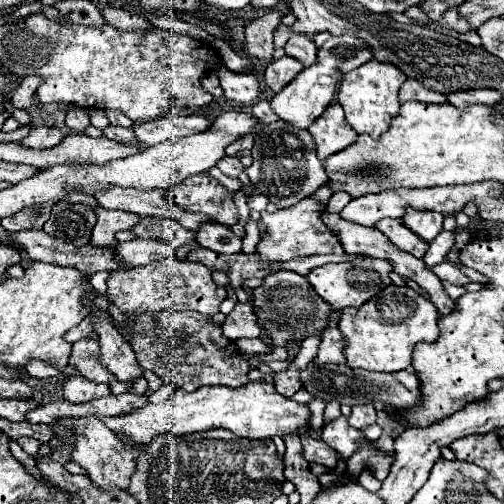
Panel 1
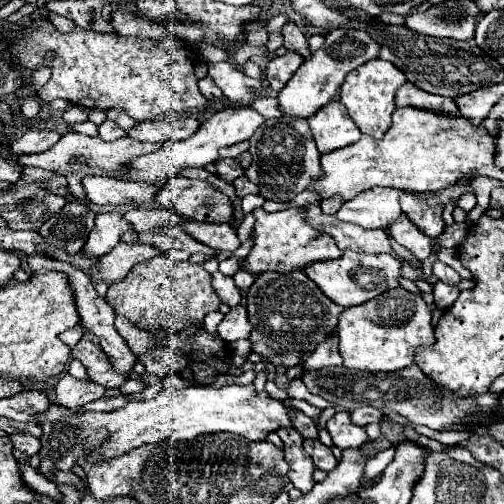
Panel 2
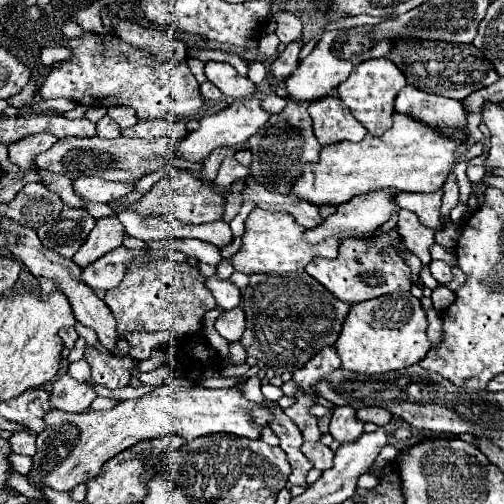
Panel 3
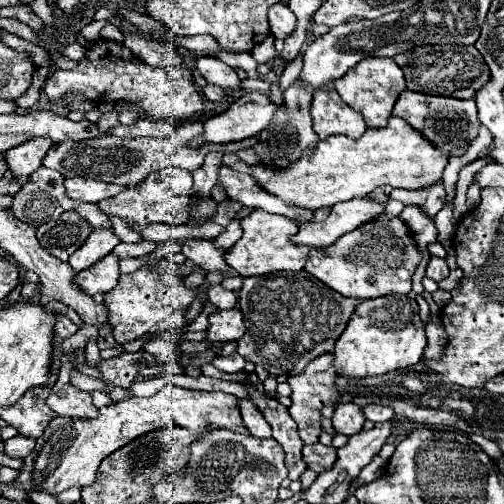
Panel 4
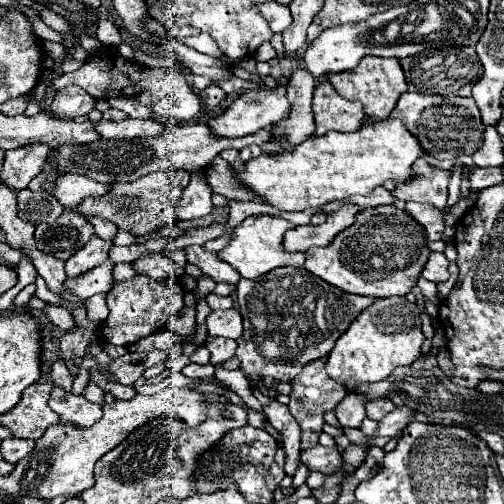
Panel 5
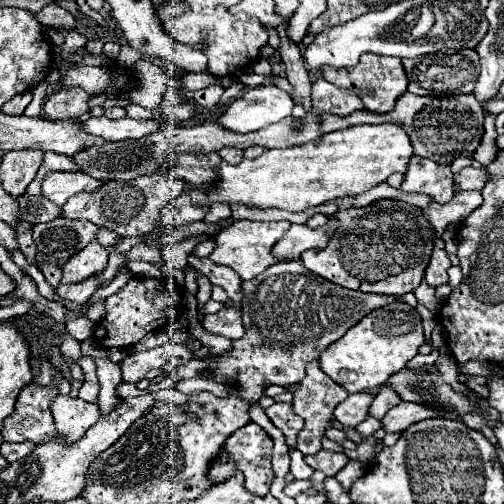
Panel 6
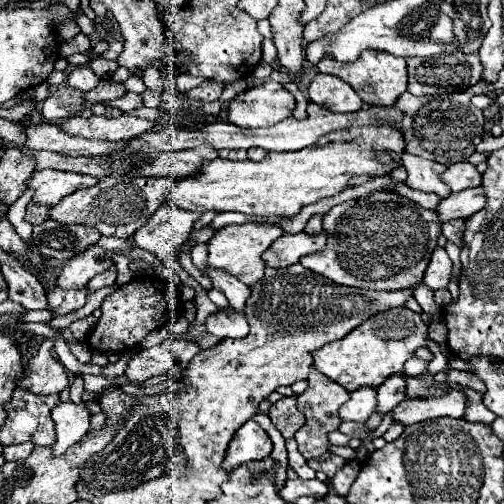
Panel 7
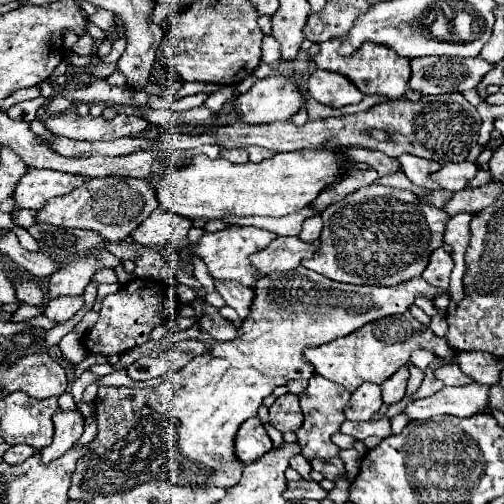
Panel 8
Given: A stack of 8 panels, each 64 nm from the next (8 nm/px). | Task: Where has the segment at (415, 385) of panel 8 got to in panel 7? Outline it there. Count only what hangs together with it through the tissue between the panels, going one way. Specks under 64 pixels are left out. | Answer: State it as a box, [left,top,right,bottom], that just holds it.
[404,357,429,377]

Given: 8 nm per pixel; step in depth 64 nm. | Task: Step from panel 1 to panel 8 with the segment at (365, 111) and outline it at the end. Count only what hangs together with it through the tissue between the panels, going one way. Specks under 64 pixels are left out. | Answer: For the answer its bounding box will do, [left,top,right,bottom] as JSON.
[314,38,410,98]

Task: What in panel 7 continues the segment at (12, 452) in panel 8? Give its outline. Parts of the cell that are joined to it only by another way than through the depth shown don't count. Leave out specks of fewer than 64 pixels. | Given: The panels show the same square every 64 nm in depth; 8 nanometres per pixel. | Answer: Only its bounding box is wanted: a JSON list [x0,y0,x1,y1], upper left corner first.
[4,442,34,460]

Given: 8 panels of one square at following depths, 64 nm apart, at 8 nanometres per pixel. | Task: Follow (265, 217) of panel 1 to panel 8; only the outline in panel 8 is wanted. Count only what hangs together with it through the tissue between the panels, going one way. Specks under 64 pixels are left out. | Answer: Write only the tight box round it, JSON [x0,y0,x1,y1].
[188,226,276,288]

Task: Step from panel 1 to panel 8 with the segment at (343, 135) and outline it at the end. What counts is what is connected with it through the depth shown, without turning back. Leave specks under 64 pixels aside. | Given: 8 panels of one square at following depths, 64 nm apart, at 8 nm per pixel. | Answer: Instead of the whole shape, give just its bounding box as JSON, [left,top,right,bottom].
[308,68,364,108]

